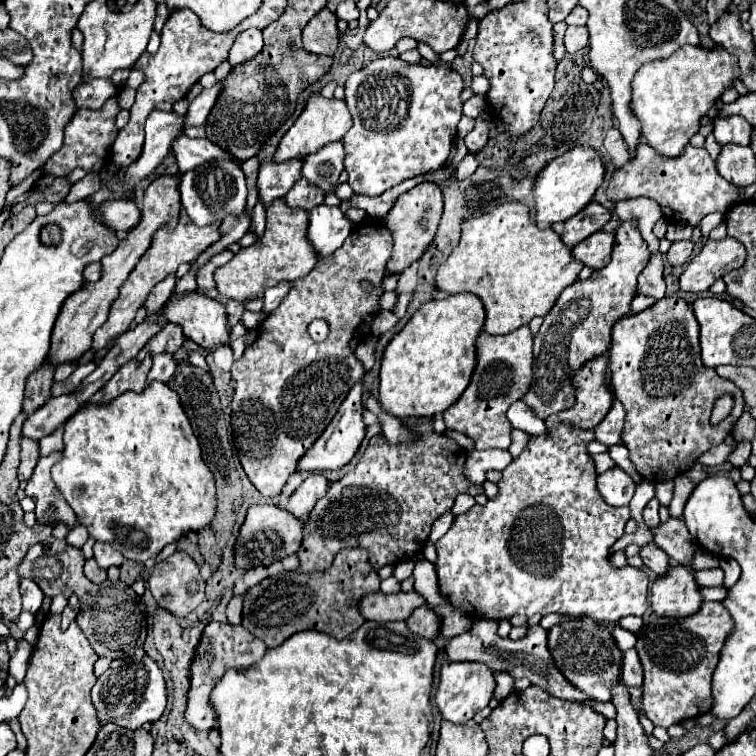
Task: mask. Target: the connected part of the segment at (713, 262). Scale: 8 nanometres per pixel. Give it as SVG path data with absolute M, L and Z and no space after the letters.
M734 238L708 240L702 252L690 260L686 270L680 276L682 292L704 292L708 290L716 278L722 278L726 270L734 270L742 266L746 250Z

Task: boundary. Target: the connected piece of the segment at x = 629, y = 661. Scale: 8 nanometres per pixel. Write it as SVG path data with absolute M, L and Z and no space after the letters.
M634 648L624 652L624 666L622 666L622 676L626 686L640 686L642 684L642 666L638 662L638 654Z

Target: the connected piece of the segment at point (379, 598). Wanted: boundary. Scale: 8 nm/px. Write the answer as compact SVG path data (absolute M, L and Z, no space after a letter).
M370 592L360 598L358 610L364 620L374 622L390 622L390 620L406 620L410 616L410 610L414 606L422 606L424 598L418 592L396 592L396 594L384 594L384 592Z

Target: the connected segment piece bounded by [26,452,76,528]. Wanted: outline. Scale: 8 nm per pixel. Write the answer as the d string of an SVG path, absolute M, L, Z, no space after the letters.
M54 452L50 456L40 458L32 478L26 484L26 496L30 496L36 502L36 522L46 526L66 524L68 528L74 528L76 514L64 500L64 496L58 492L50 478L50 468L62 458L60 452Z

